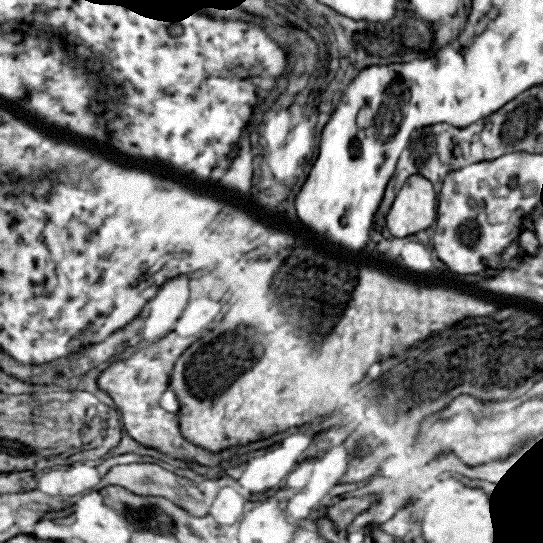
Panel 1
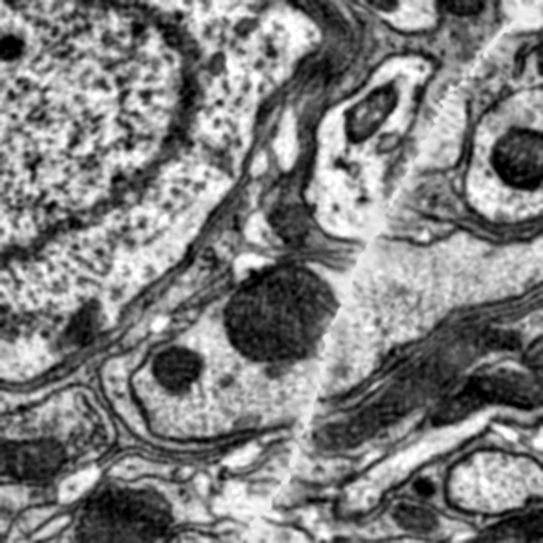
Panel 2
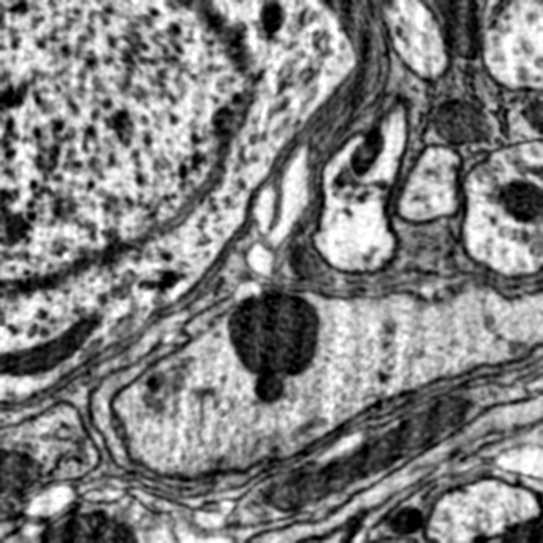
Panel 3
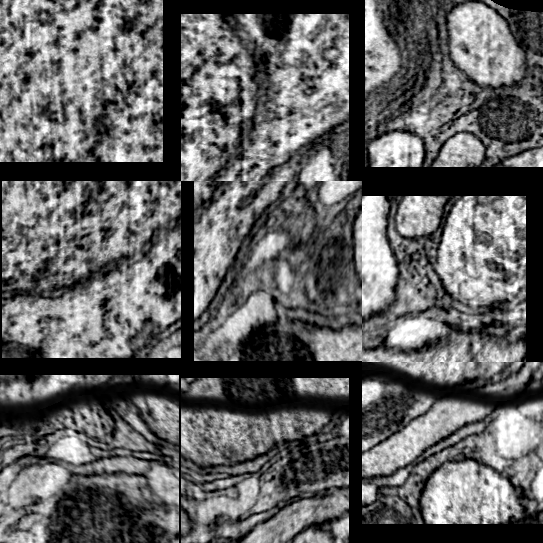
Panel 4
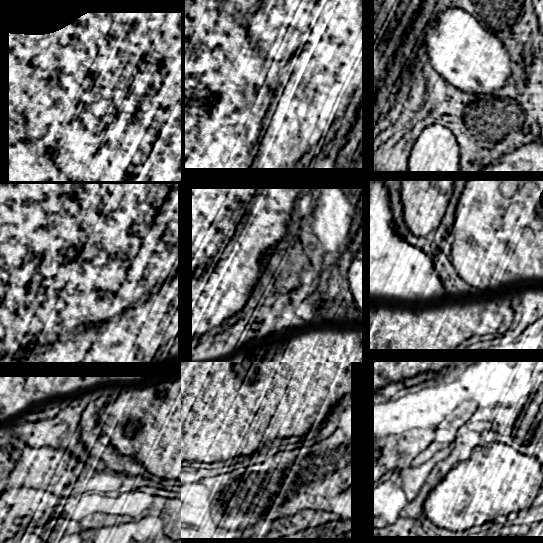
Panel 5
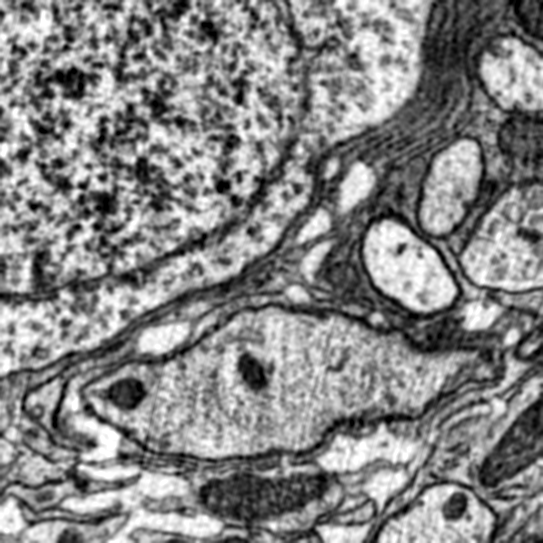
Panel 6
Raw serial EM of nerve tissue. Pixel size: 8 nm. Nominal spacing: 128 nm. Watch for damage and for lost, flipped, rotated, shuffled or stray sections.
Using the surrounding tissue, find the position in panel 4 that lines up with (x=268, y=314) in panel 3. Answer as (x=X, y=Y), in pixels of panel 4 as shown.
(x=279, y=345)

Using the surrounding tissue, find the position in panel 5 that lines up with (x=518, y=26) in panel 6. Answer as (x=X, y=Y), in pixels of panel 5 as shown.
(x=474, y=8)

